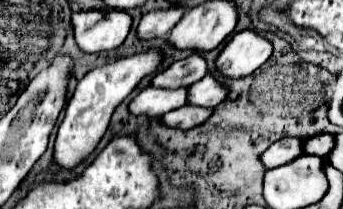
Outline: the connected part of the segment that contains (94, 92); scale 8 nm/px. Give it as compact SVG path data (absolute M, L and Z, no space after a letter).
M151 50L151 52L135 54L135 56L129 56L119 62L105 64L101 68L87 72L85 78L77 84L77 88L67 104L65 118L59 124L57 138L53 144L53 164L57 168L75 168L85 158L89 158L93 154L95 146L99 144L99 140L103 138L113 110L133 92L133 88L139 84L139 80L145 74L149 74L157 68L159 62L161 62L161 56L155 50Z

